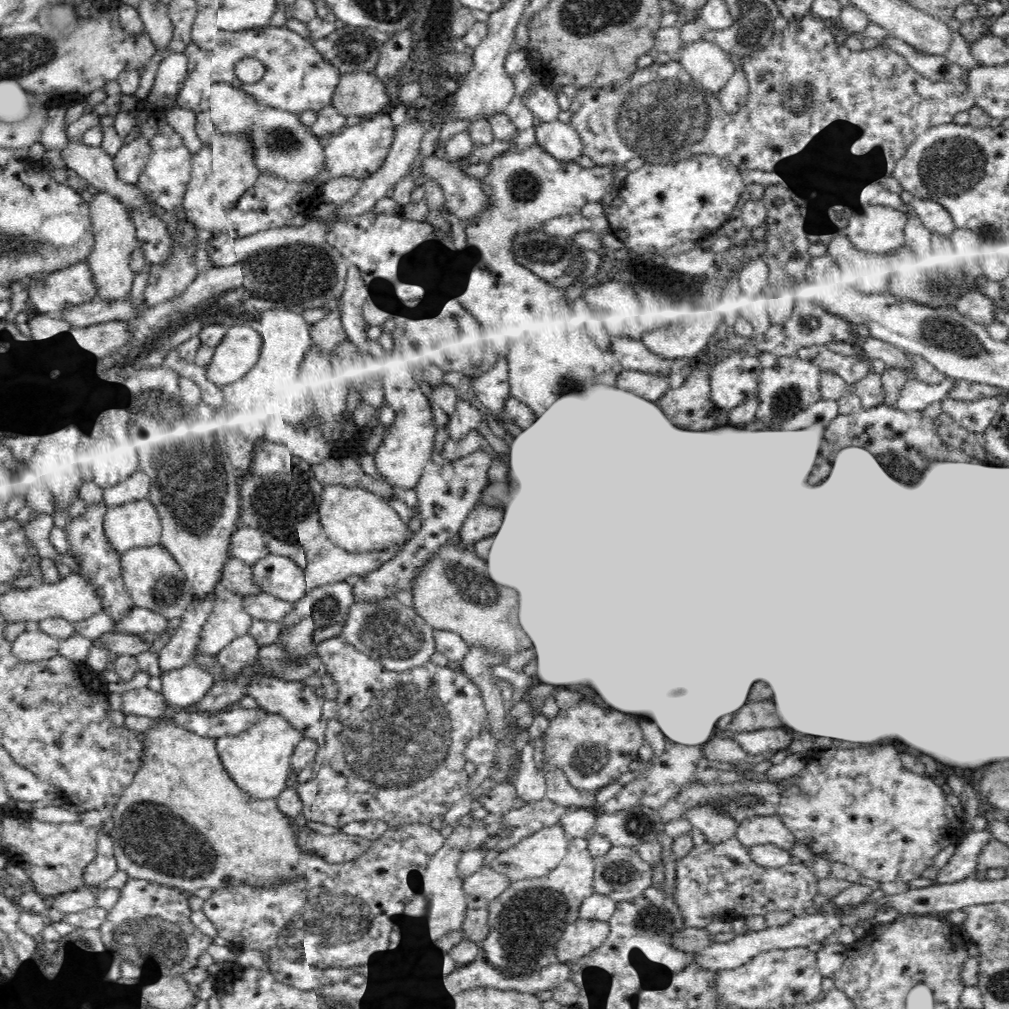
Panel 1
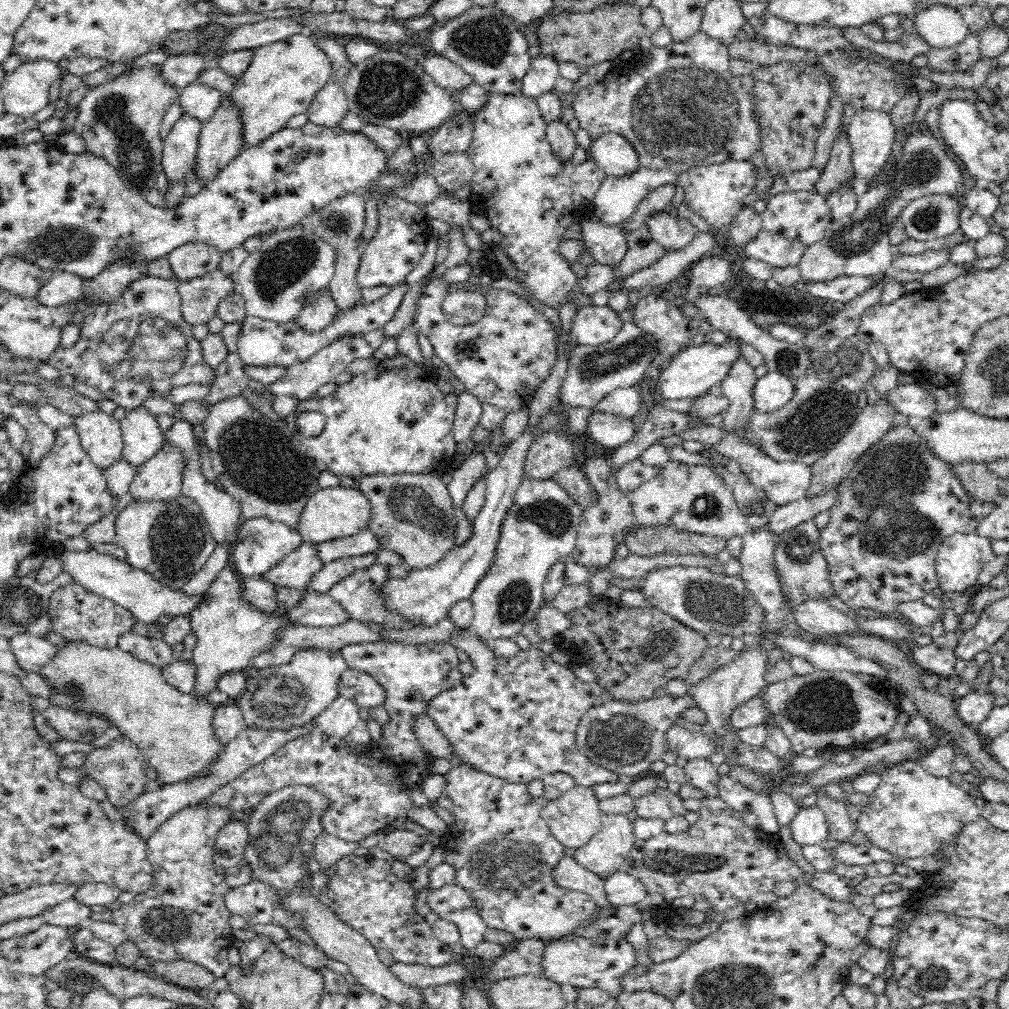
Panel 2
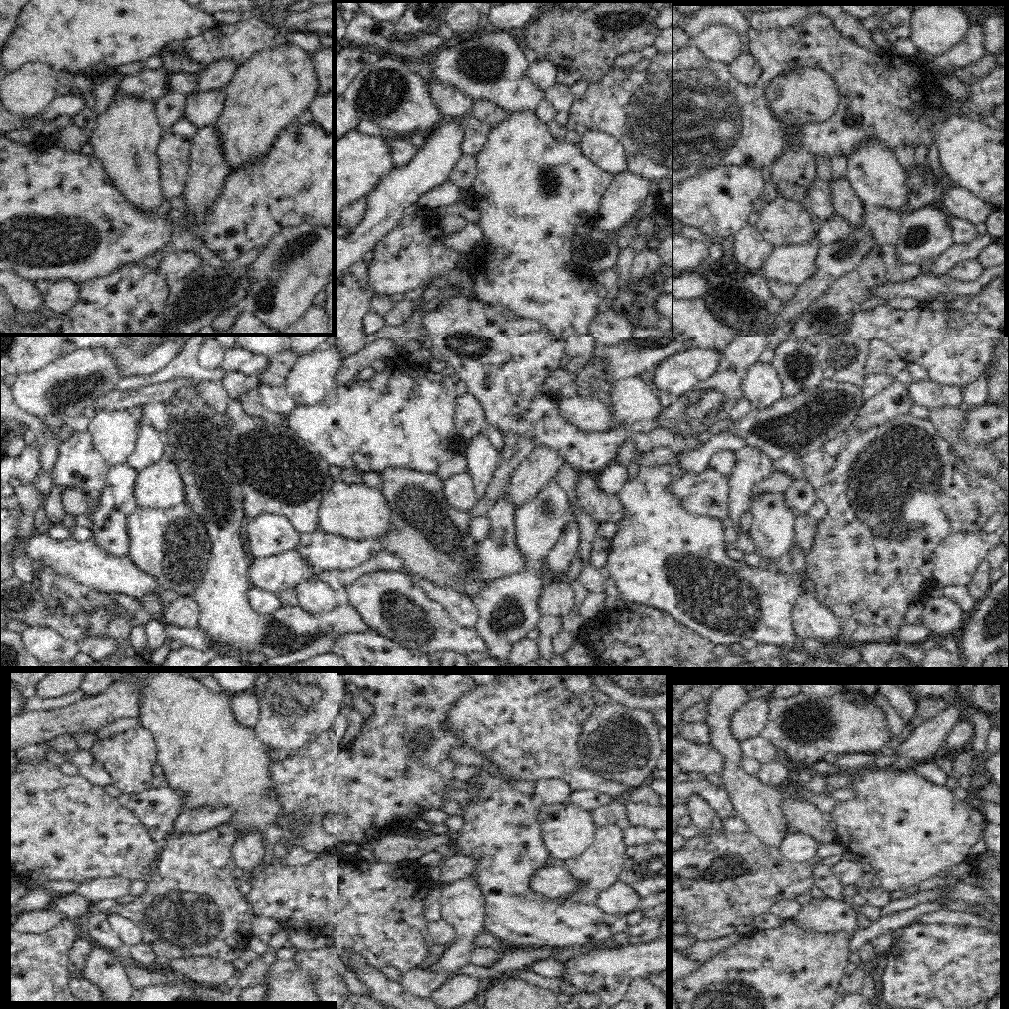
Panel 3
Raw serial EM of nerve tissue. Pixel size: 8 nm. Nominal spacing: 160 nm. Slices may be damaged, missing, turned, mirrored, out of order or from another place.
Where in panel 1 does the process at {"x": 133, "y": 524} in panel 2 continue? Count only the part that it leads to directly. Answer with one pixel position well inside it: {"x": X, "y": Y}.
{"x": 154, "y": 579}

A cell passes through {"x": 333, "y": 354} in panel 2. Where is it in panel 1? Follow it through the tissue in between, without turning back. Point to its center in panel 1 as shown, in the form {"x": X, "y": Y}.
{"x": 295, "y": 403}

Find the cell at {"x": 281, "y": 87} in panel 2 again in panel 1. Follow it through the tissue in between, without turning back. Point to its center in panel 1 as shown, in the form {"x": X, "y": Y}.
{"x": 220, "y": 169}

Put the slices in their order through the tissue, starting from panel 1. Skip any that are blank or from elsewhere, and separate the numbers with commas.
1, 3, 2

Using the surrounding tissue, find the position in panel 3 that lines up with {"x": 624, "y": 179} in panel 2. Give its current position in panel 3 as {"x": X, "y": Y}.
{"x": 622, "y": 181}

